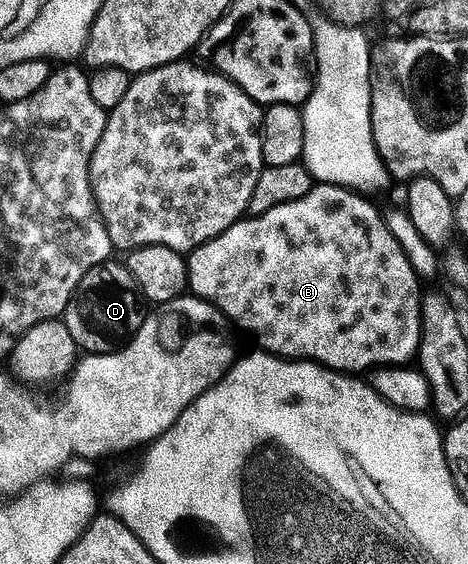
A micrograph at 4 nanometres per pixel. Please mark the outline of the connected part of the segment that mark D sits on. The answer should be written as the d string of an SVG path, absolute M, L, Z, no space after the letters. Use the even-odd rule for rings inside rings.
M111 260L92 267L88 276L84 276L84 280L78 285L78 291L65 312L64 321L66 327L70 329L70 335L81 349L83 346L90 354L112 354L116 350L121 350L131 338L141 332L142 325L148 317L146 309L148 309L146 296L142 293L142 286L135 280L129 265L122 263L121 266L117 260Z

